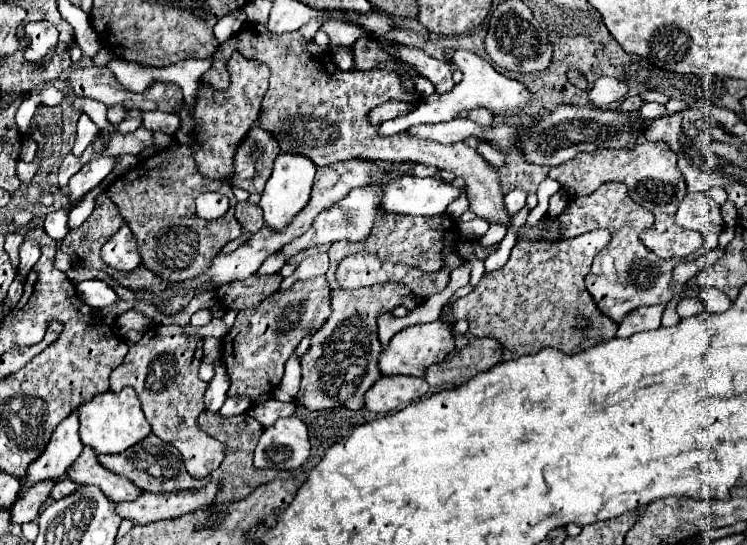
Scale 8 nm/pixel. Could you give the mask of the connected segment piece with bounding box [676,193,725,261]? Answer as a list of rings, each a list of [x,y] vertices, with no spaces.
[[[687,193],[676,212],[676,223],[681,227],[699,231],[703,237],[702,247],[694,255],[687,257],[687,261],[693,261],[715,249],[717,239],[725,227],[721,219],[721,207],[709,197],[709,193]]]

